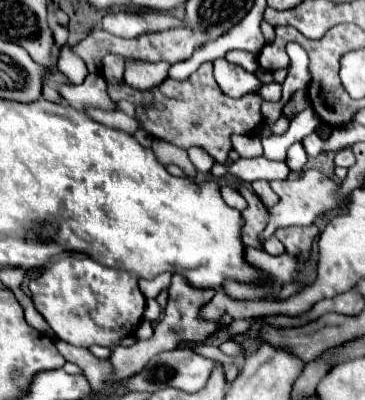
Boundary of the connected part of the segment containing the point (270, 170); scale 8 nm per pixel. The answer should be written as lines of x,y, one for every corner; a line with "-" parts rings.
266,157
258,159
238,159
232,165
224,165
226,173
232,173
234,177
242,181
274,181
274,179
286,179
290,175
290,169
286,161
268,161

